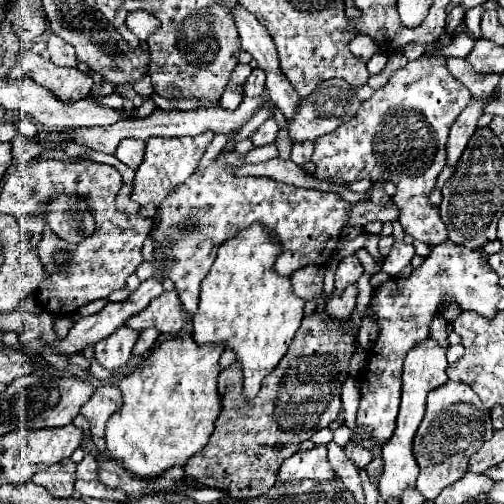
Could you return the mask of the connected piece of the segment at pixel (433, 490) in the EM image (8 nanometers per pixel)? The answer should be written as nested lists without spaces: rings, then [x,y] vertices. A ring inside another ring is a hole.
[[[448,381],[442,387],[432,389],[426,399],[426,415],[414,435],[414,449],[412,449],[414,459],[420,467],[418,489],[422,491],[422,495],[434,501],[444,487],[462,479],[470,469],[468,465],[470,457],[484,445],[484,441],[492,437],[492,433],[494,427],[490,421],[490,411],[482,405],[480,397],[470,389],[470,385]],[[454,411],[482,411],[482,421],[466,419],[466,423],[460,423],[456,421],[456,417],[450,415]]]

